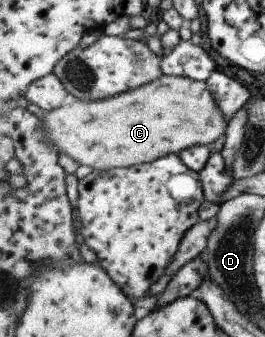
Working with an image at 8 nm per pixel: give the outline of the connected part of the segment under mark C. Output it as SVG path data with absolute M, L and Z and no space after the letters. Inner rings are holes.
M164 75L159 81L151 82L150 85L141 86L136 90L129 90L127 93L104 99L103 101L85 101L78 98L73 98L68 105L64 105L55 111L49 113L48 117L43 120L45 122L45 131L47 135L55 140L55 145L59 148L61 153L66 153L80 165L89 165L93 169L119 169L122 167L131 167L136 165L146 165L146 162L156 162L158 158L162 156L168 156L168 154L182 153L182 150L187 151L188 148L194 149L197 146L214 144L218 142L224 134L227 134L231 122L227 117L227 114L223 111L220 106L219 100L215 97L211 86L208 81L199 81L190 77L181 77L176 75Z

